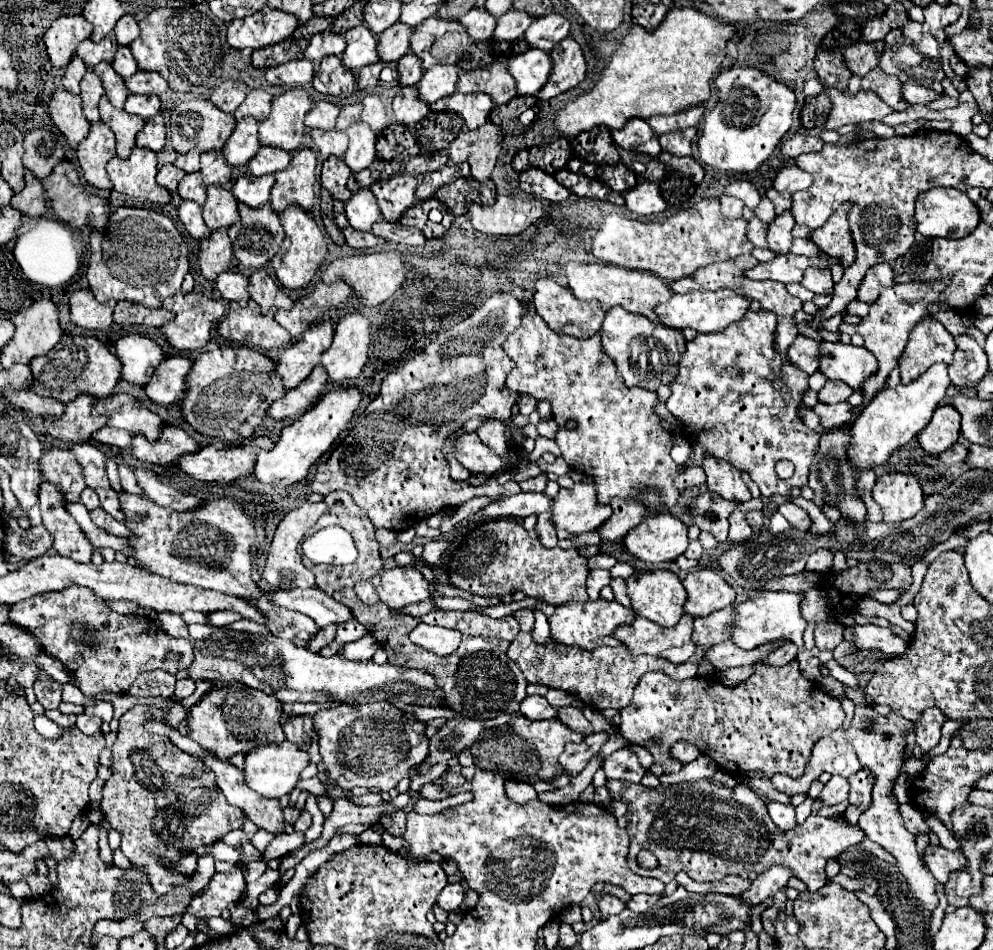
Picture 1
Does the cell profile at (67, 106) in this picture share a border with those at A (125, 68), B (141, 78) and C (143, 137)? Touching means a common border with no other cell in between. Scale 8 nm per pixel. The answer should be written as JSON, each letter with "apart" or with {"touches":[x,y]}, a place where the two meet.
{"A":"apart","B":"apart","C":"apart"}

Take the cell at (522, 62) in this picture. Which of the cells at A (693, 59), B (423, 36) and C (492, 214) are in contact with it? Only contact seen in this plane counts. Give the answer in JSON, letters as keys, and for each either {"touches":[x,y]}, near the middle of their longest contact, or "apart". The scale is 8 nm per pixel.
{"A":"apart","B":"apart","C":"apart"}

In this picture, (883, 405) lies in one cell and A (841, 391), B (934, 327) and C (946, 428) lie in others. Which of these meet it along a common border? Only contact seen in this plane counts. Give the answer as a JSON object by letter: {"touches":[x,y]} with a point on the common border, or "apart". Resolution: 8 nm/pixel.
{"A":"apart","B":{"touches":[925,371]},"C":{"touches":[929,420]}}

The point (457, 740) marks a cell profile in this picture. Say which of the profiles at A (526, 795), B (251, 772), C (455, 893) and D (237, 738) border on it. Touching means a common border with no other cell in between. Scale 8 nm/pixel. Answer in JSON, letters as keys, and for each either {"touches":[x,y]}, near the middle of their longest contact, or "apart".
{"A":"apart","B":"apart","C":"apart","D":"apart"}

